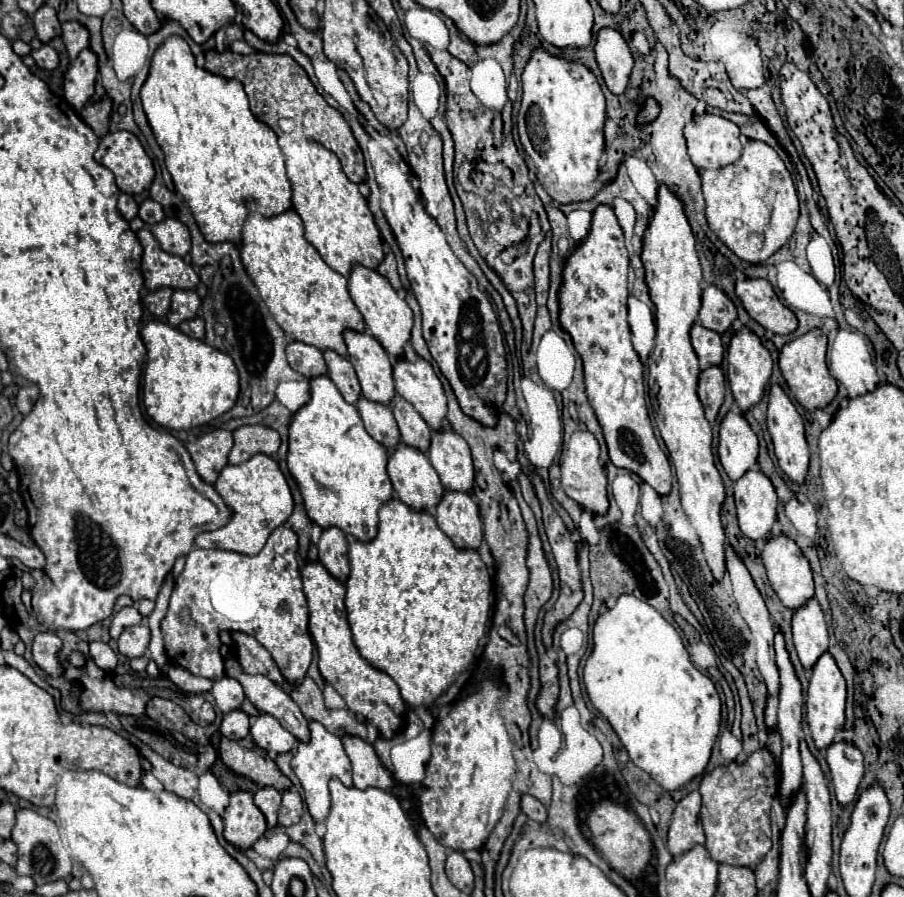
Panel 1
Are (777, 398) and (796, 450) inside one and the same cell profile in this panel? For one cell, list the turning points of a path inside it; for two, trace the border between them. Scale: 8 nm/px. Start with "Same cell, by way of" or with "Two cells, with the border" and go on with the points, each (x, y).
Same cell, by way of (790, 434)

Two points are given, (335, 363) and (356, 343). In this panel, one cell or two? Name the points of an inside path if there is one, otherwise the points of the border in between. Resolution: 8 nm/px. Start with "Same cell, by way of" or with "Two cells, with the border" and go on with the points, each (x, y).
Two cells, with the border (348, 357), (349, 362), (353, 365), (353, 368), (357, 373), (357, 378), (361, 383), (362, 397)

